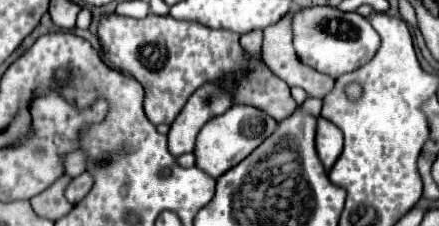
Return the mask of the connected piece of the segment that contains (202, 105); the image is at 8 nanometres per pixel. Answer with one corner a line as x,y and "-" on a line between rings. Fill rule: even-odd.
205,83
199,87
183,105
175,121
171,123
171,129
167,133
169,139
169,151
179,157
183,153
191,153
195,149
195,137
199,129
213,117
223,115
233,103
231,103
231,87
219,87
213,83

